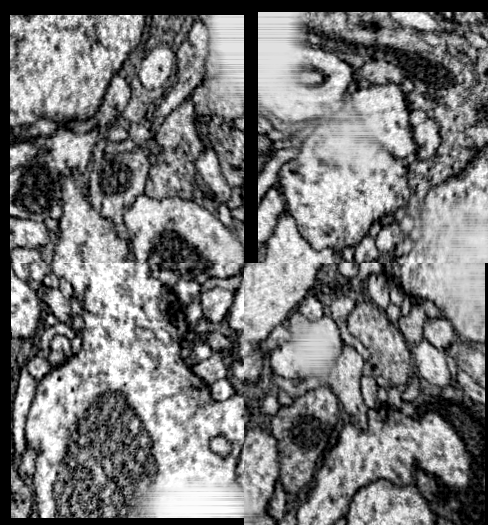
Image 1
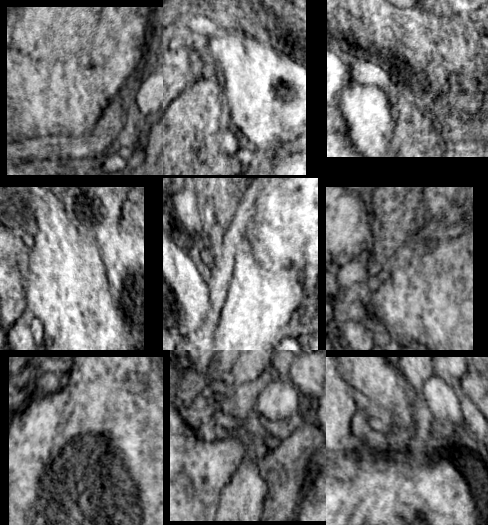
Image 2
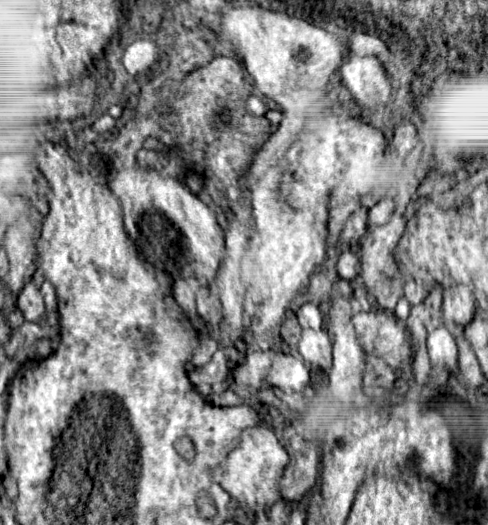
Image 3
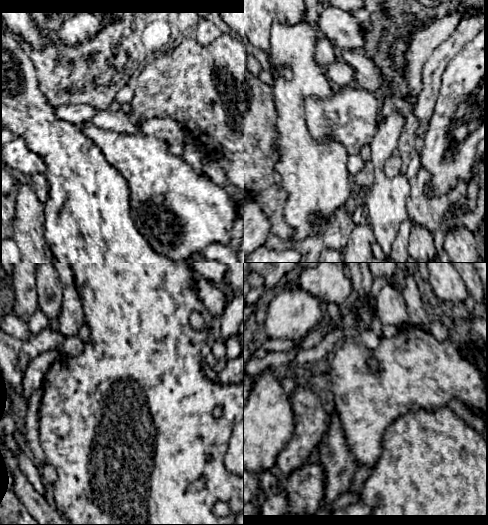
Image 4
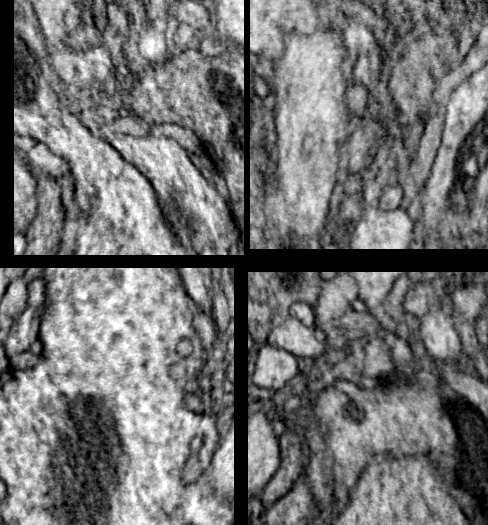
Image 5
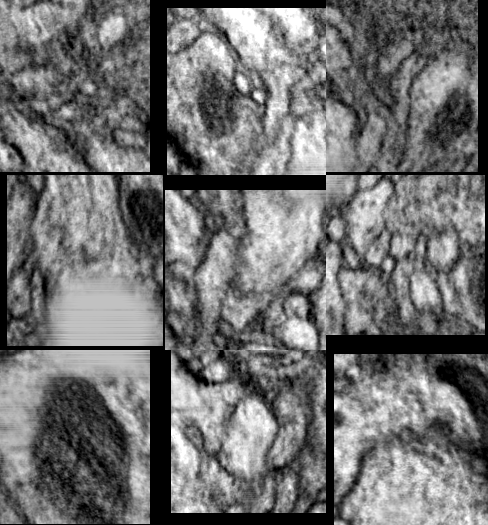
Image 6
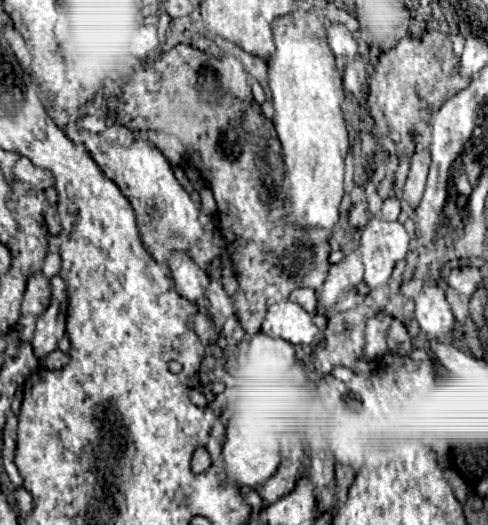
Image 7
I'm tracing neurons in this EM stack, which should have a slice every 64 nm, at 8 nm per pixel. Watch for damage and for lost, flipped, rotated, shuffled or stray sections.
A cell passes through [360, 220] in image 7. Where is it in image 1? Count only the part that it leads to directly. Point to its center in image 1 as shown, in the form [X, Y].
[367, 253]

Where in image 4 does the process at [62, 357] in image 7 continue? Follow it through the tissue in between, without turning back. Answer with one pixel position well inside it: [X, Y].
[73, 347]

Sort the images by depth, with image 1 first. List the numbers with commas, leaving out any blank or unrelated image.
1, 2, 3, 6, 4, 5, 7

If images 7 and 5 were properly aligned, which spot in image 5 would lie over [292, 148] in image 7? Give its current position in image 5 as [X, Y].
[288, 138]

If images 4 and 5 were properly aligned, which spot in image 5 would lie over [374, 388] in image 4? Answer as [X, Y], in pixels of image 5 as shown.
[354, 433]

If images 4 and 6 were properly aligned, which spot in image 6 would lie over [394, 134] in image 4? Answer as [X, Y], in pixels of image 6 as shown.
[370, 149]

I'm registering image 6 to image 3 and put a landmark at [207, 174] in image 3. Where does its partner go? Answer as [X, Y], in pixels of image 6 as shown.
[201, 168]

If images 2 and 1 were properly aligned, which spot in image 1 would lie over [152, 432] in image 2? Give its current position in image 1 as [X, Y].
[164, 380]

